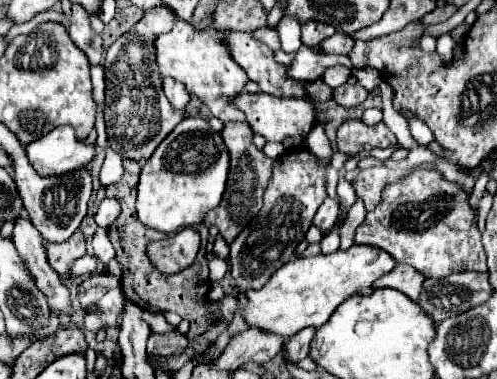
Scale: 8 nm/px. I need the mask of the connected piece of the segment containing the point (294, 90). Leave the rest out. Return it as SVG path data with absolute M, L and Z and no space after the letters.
M227 29L223 31L223 41L227 43L233 61L241 65L241 69L259 85L261 91L277 97L305 97L303 83L289 79L285 75L287 67L275 63L273 51L255 41L251 33Z

